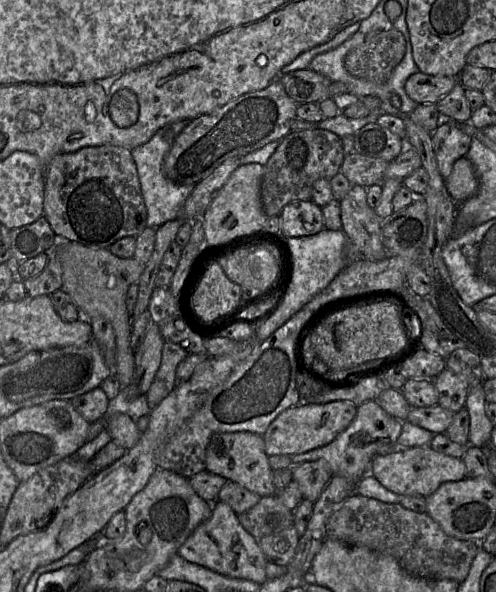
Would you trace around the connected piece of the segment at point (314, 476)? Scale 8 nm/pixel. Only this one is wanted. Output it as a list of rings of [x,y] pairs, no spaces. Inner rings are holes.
[[[325,460],[304,462],[291,468],[292,478],[299,485],[303,499],[313,503],[333,477],[332,470]]]

